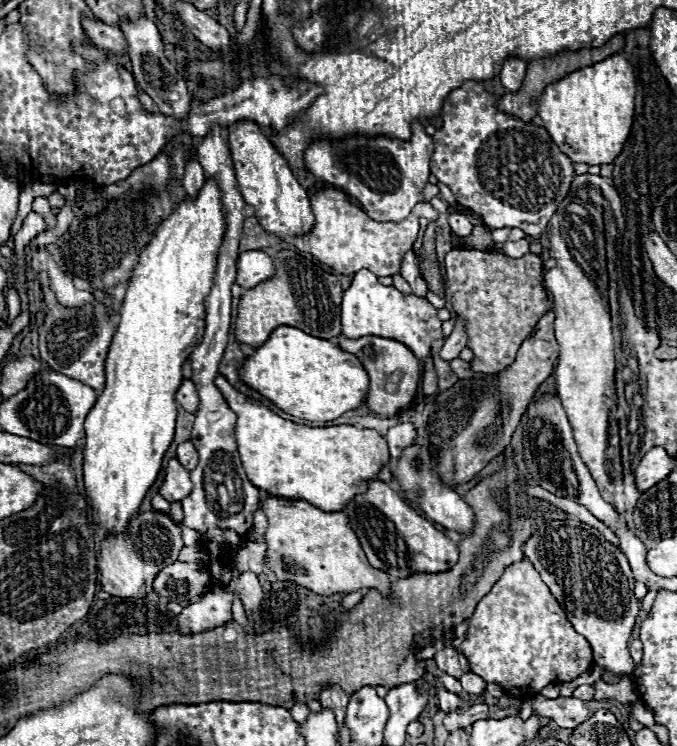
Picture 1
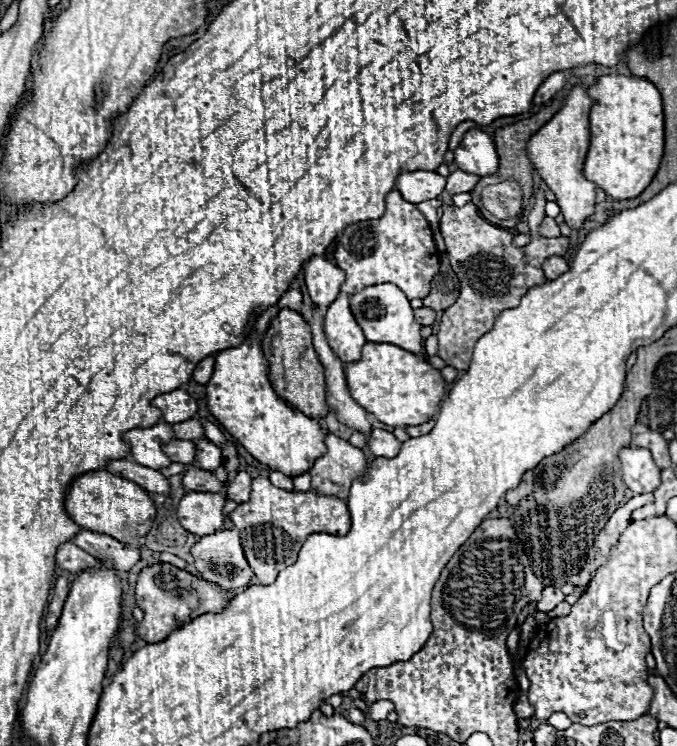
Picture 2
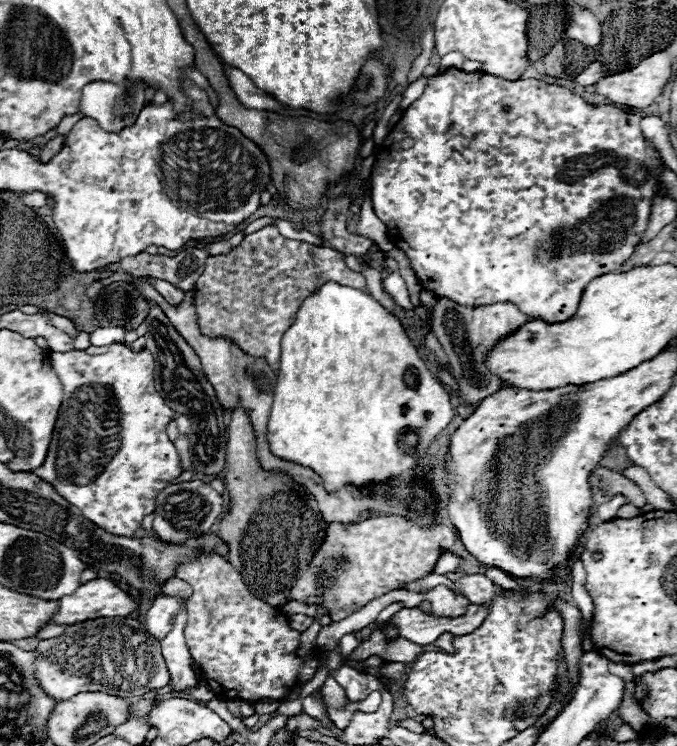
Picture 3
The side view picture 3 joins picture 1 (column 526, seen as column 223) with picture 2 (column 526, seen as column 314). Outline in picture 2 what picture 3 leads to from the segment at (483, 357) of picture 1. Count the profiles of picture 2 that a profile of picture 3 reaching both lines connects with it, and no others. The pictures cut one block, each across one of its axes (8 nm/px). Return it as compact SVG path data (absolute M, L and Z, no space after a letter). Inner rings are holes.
M544 182L538 184L538 190L534 194L534 208L530 210L530 234L532 242L524 248L516 248L512 244L512 234L504 228L498 228L490 224L476 204L468 202L466 206L450 206L440 218L440 232L446 242L446 254L450 258L450 264L454 272L460 278L462 290L456 300L448 310L444 310L440 318L440 330L438 330L438 342L440 342L440 358L458 370L466 370L472 360L472 350L474 344L488 328L492 328L496 316L504 308L514 308L520 302L520 296L528 292L528 288L536 284L544 284L544 272L542 272L542 262L548 256L564 256L568 252L568 240L542 240L534 238L536 228L540 220L544 218L544 192L548 186Z

